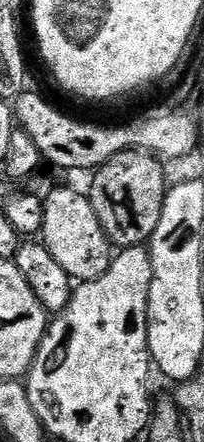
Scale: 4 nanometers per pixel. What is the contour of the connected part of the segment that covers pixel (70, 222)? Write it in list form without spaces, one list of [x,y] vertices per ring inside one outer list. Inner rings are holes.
[[[53,189],[44,194],[43,224],[40,240],[51,251],[51,256],[74,282],[94,281],[107,271],[115,256],[114,246],[95,215],[88,196],[77,189]]]

